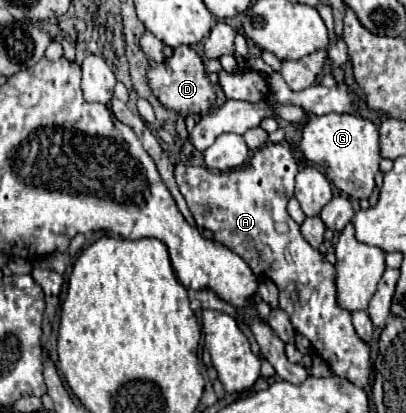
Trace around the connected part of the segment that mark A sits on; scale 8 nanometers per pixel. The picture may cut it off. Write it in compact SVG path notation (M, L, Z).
M266 142L262 148L258 148L252 154L252 158L242 168L236 168L236 170L212 172L208 168L182 164L182 162L174 166L178 188L194 220L196 220L196 210L198 210L202 216L202 228L210 230L214 238L218 242L224 242L224 246L228 246L230 250L236 250L236 254L240 254L240 258L244 258L248 266L252 266L258 278L270 278L278 286L280 308L288 314L294 330L312 342L314 352L330 364L336 376L348 378L350 382L364 388L370 376L370 348L366 342L362 342L356 336L352 320L350 320L350 312L338 308L336 304L334 266L316 248L312 248L304 240L304 236L300 234L300 224L296 224L286 212L288 200L294 196L296 172L298 172L298 164L290 148L282 144L272 144L272 142Z

